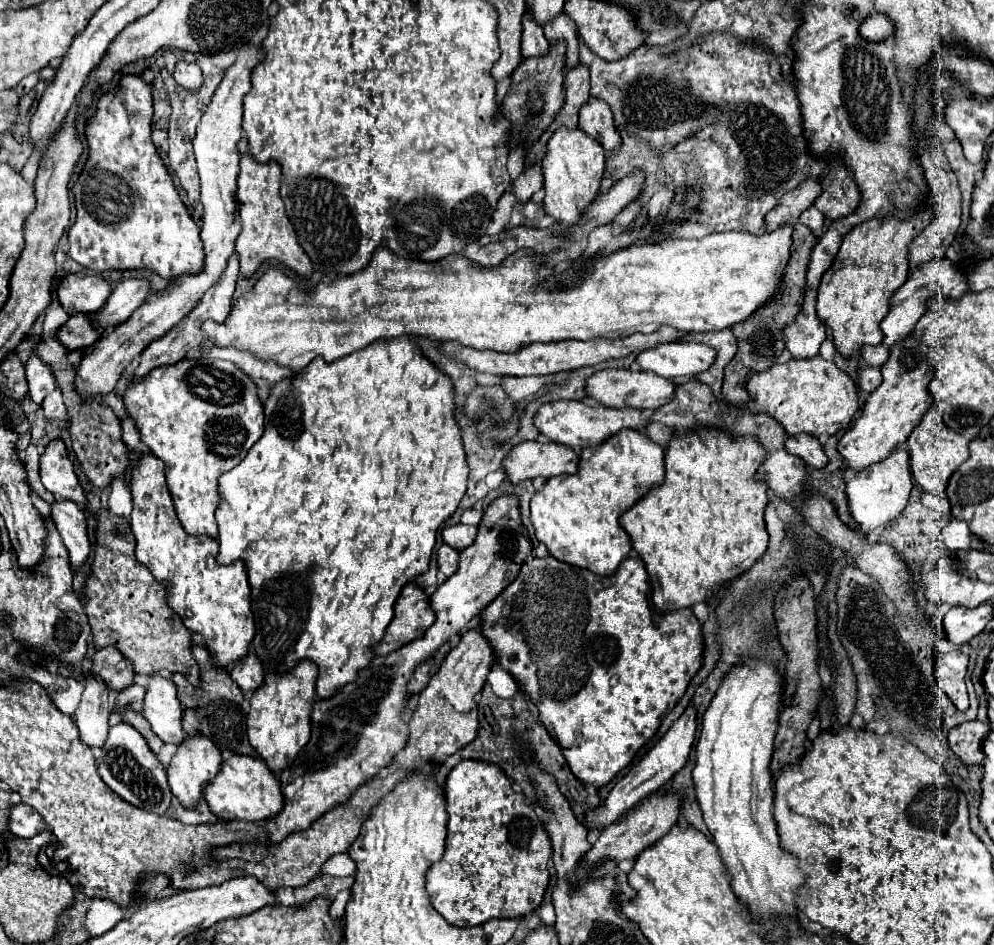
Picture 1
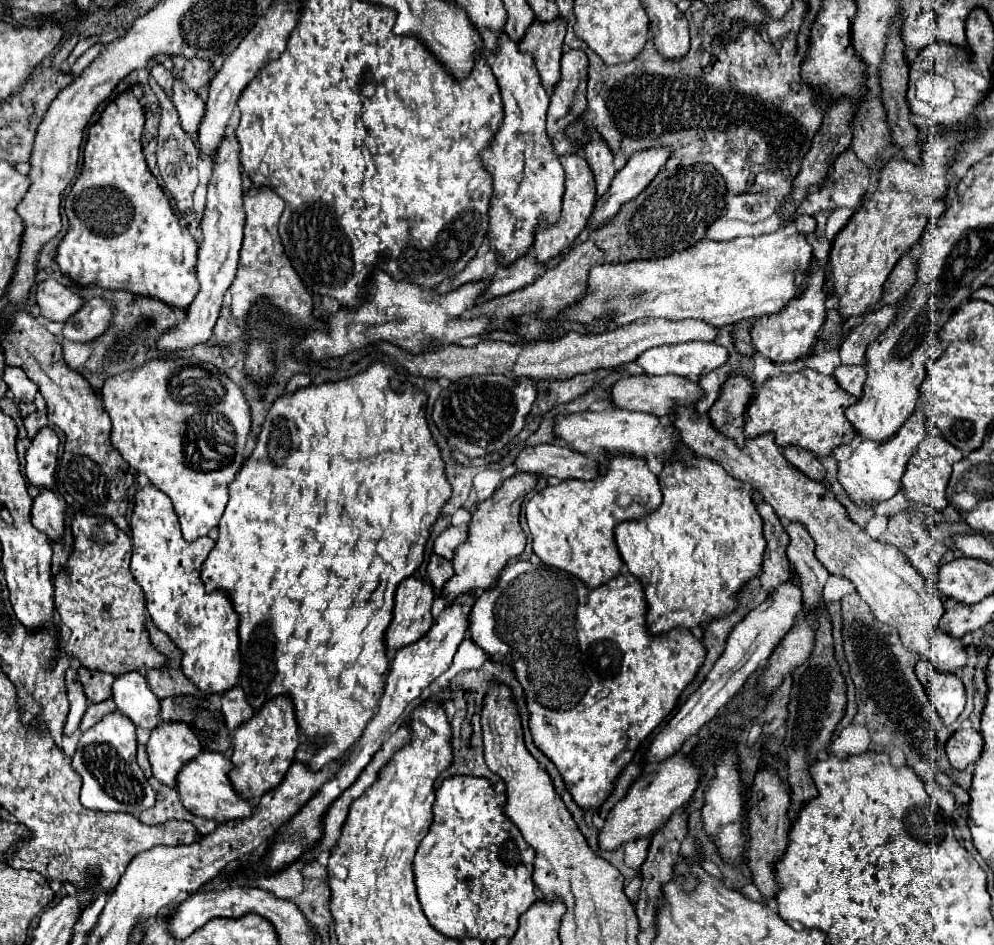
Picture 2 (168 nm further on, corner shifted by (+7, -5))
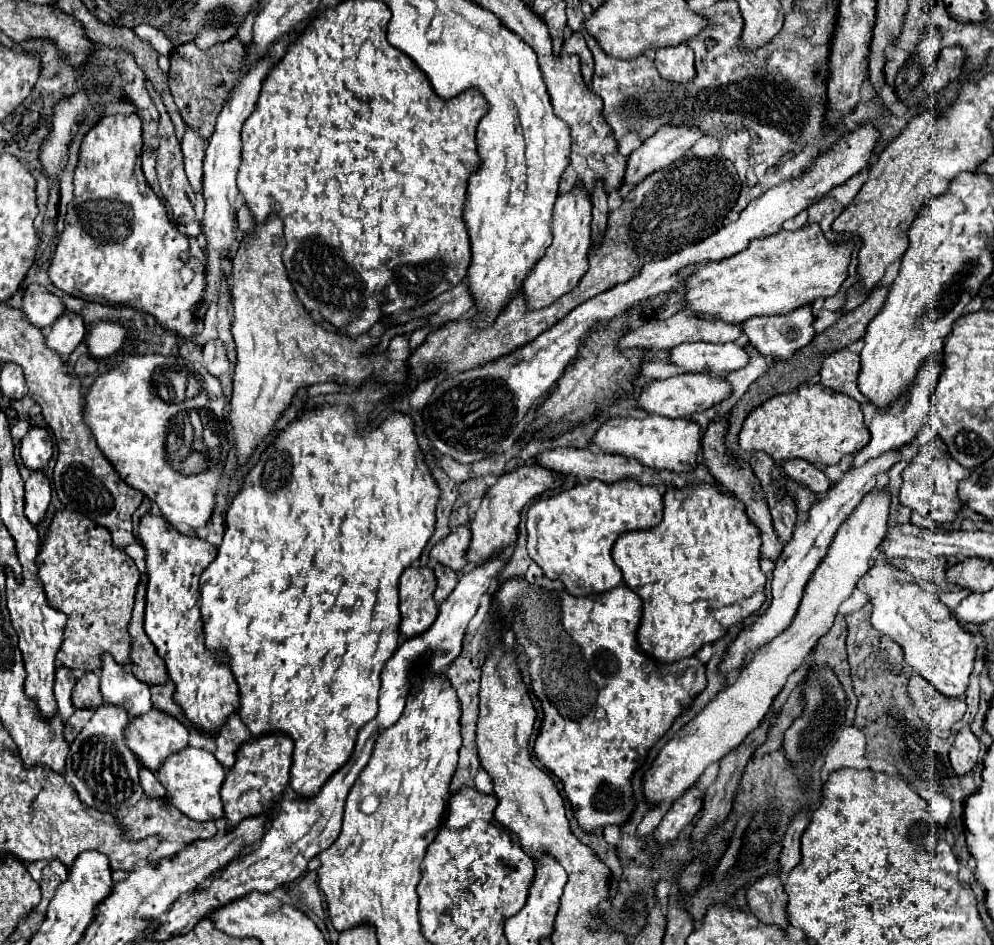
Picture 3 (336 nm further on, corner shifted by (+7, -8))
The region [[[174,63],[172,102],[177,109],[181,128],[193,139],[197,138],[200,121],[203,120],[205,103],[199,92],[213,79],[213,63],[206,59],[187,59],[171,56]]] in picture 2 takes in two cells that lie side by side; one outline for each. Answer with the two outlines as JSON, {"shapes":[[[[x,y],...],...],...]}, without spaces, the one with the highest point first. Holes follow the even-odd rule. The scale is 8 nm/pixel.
{"shapes":[[[[171,56],[174,63],[173,76],[181,77],[191,90],[200,92],[213,79],[213,63],[206,59],[187,59],[182,56]]],[[[174,76],[171,98],[179,115],[181,128],[184,128],[188,136],[196,139],[205,111],[205,103],[199,92],[191,90],[181,77]]]]}

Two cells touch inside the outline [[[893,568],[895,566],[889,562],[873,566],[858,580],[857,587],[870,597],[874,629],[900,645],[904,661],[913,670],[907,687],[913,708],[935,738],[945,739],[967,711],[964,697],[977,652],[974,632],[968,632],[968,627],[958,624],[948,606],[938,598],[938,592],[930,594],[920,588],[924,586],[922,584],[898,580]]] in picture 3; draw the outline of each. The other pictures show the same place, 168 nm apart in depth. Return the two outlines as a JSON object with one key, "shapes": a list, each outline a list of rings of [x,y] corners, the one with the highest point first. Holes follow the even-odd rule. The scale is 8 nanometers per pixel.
{"shapes":[[[[889,562],[873,566],[857,582],[858,589],[870,597],[872,626],[900,645],[904,661],[913,673],[928,680],[940,695],[947,699],[964,698],[976,659],[974,632],[958,624],[948,606],[938,598],[938,592],[930,594],[920,588],[922,584],[898,580],[893,568],[895,566]]],[[[913,673],[909,679],[907,692],[916,713],[924,720],[935,738],[948,738],[953,730],[952,726],[960,721],[967,711],[964,698],[947,699],[917,673]]]]}

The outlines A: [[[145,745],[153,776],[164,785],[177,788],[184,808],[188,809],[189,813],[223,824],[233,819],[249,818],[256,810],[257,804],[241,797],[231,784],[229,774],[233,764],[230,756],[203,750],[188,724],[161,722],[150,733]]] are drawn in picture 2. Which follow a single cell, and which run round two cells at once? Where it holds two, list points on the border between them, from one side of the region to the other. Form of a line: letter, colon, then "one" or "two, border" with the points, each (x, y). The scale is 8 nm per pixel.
A: two, border (203, 751), (179, 771), (176, 777), (177, 787)

